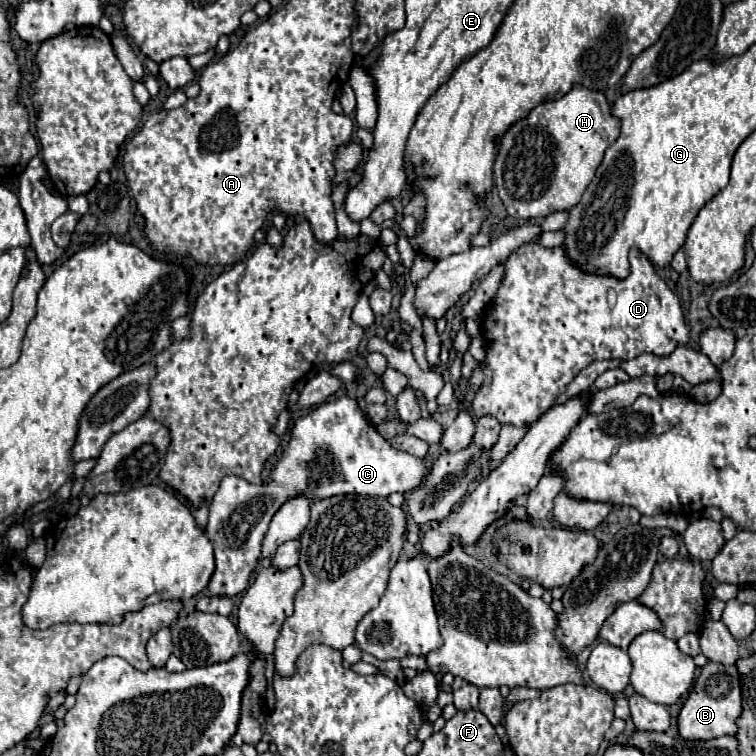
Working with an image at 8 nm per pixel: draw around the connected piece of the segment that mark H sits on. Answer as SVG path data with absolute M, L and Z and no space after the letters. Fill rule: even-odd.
M573 85L561 99L539 103L523 119L515 121L501 137L493 175L501 201L507 213L515 219L537 219L547 217L555 211L565 211L581 201L587 185L595 177L595 171L603 159L605 149L619 137L619 119L613 117L611 107L603 91L593 91L583 85Z

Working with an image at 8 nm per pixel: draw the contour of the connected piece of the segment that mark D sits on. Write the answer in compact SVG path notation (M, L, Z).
M527 243L523 247L519 247L515 253L509 255L509 259L503 263L505 267L505 275L497 287L497 293L493 295L491 303L485 307L483 311L483 337L485 337L485 361L483 361L483 373L485 373L485 381L479 387L479 391L475 393L473 399L473 415L475 417L485 417L491 415L495 417L501 425L515 425L515 427L525 427L535 423L553 403L555 399L563 393L563 389L575 379L575 375L585 369L587 365L591 365L593 361L603 361L603 359L635 359L641 353L655 353L655 355L669 355L679 343L687 343L689 341L689 329L685 325L685 317L681 311L681 303L677 299L677 295L667 287L667 283L657 275L655 267L651 265L651 261L647 261L647 257L643 257L643 253L639 253L639 249L631 249L631 257L629 257L629 275L625 279L617 279L611 275L597 275L597 273L583 273L583 269L579 269L579 265L571 265L571 261L567 261L567 255L563 253L563 245L559 247L543 247L539 243Z

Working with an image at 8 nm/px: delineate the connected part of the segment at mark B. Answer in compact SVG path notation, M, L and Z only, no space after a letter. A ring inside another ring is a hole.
M707 663L695 681L689 697L685 699L679 717L677 731L683 739L715 739L737 733L737 717L741 715L741 685L735 665Z

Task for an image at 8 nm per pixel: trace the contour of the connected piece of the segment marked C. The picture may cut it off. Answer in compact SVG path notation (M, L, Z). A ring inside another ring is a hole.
M339 397L313 407L309 413L295 419L291 439L277 459L269 481L253 485L235 475L225 475L221 479L219 489L211 497L207 523L207 535L215 549L215 573L209 581L209 593L233 597L247 589L249 577L259 563L261 541L269 521L289 499L305 495L315 503L347 493L389 497L391 493L409 493L417 489L425 475L425 459L389 445L353 397Z

